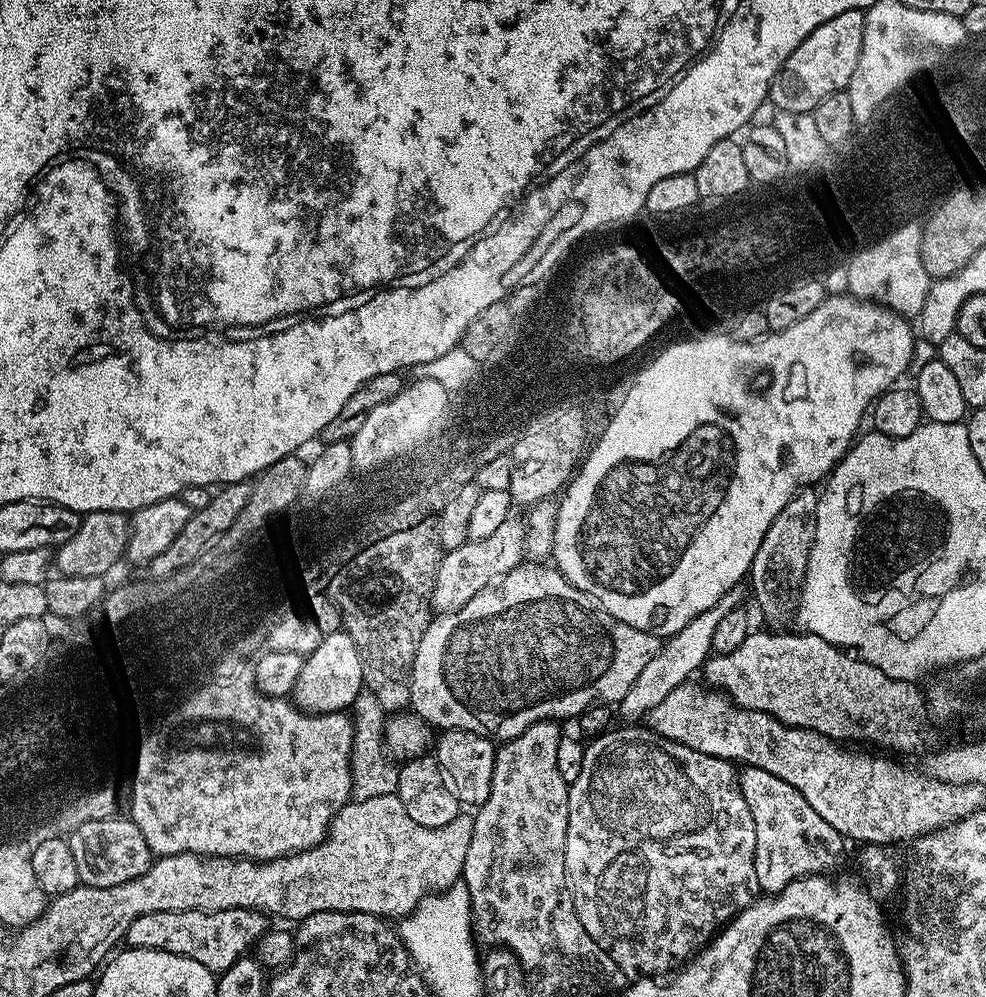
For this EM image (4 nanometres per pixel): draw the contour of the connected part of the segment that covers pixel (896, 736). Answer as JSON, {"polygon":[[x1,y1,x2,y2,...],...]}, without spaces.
{"polygon":[[768,630,772,632,756,632,749,631,746,642,742,642,742,646,738,646,734,650,730,650,730,654,711,655,704,661,702,669,703,683,709,689,719,690,723,695,727,696,732,703,739,708,748,708,752,712,764,712,767,716,773,716,776,720,788,724,791,728,808,728,811,732,817,732,823,736,830,737,831,740,837,742,848,742,844,740,857,740,857,745,868,746,864,744,877,744,880,748,889,748,892,752,908,752,911,748,920,748,924,744,924,732,920,729,920,712,922,716,922,692,916,689,915,683,906,680,895,680,886,674,882,674,882,670,878,670,878,666,868,664,865,660,857,658,855,655,849,654,845,649,826,642,822,638,818,638,809,632,792,630,792,633,784,632,788,630]]}

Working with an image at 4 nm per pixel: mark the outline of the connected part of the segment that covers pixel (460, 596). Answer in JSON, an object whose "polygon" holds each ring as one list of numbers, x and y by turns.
{"polygon":[[510,514,506,521,502,522,496,530,487,538,480,540,467,540,460,547,449,549,440,560,439,568,436,571,435,586,432,588,431,607,440,614,454,612,470,602,474,595,482,590,492,587,498,580,504,577,510,570,523,563,525,557,525,530,523,521,518,522,516,516]]}

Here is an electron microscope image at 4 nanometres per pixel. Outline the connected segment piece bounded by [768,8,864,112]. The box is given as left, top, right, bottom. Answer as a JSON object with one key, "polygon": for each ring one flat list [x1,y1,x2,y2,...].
{"polygon":[[861,9,846,10,830,22,822,22,814,34,782,62,778,74,770,82,768,100,776,112,812,112,830,94,847,89,850,74,858,66,858,54,862,54,862,30,864,29,864,12]]}

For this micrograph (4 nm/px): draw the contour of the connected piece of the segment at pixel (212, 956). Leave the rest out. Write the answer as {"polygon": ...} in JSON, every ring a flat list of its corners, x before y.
{"polygon":[[255,908,217,912,155,912,142,914,142,918,134,918,134,922,130,922,126,944,130,948,149,948,182,954,186,958,194,958,194,962,202,962,202,966,219,974,238,962,269,927,269,917,265,913,257,912]]}

